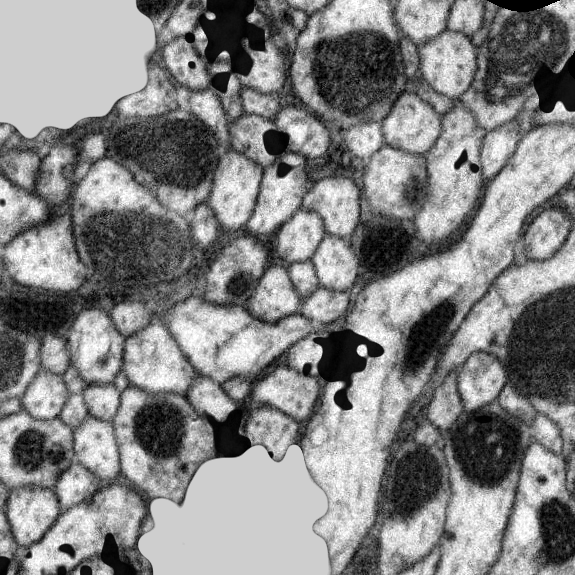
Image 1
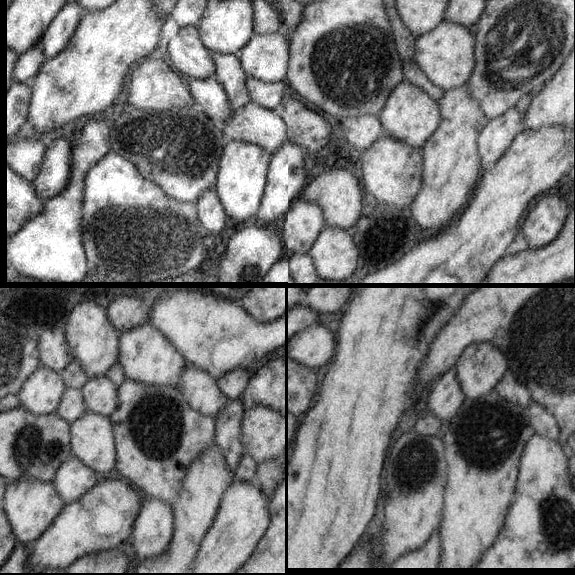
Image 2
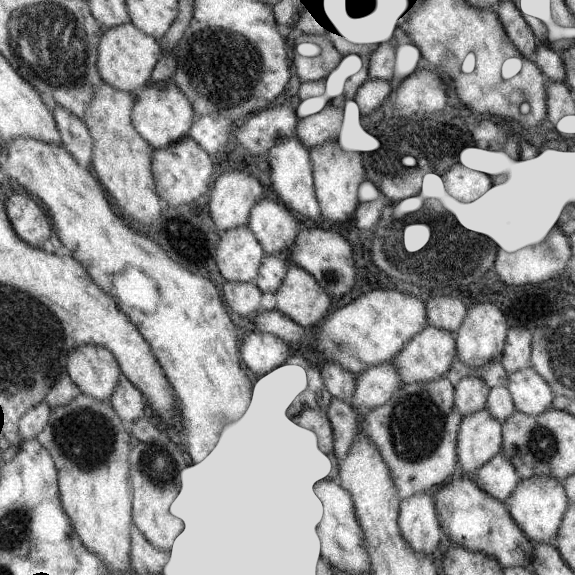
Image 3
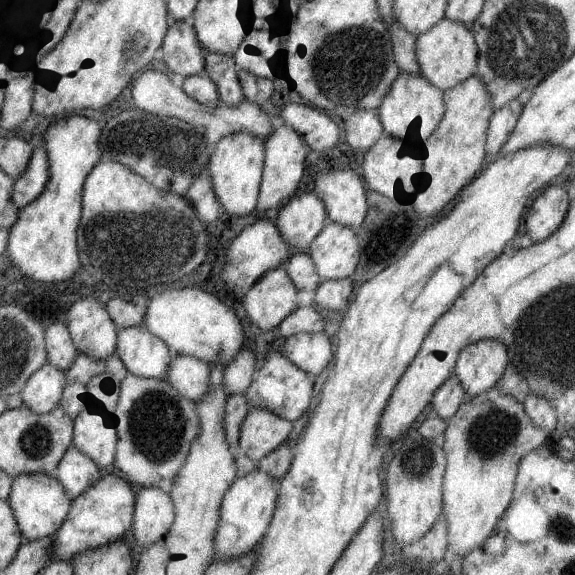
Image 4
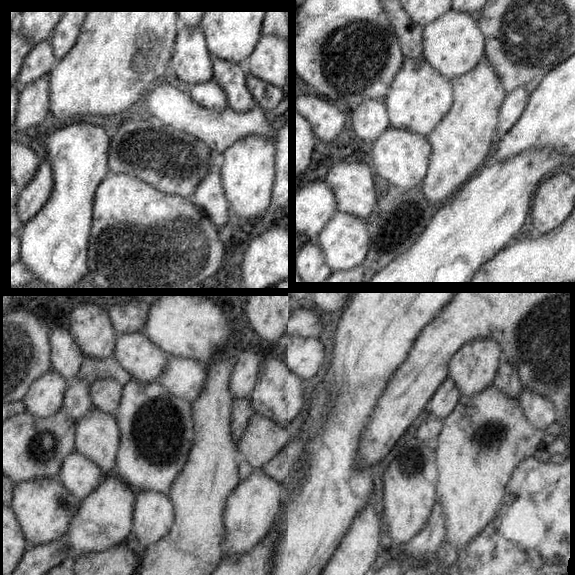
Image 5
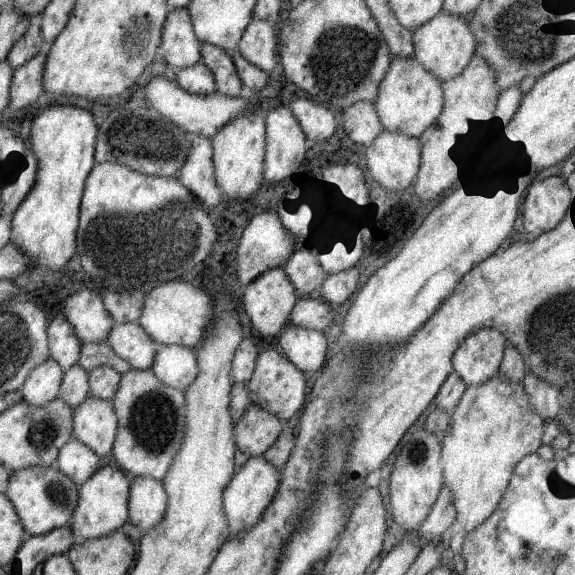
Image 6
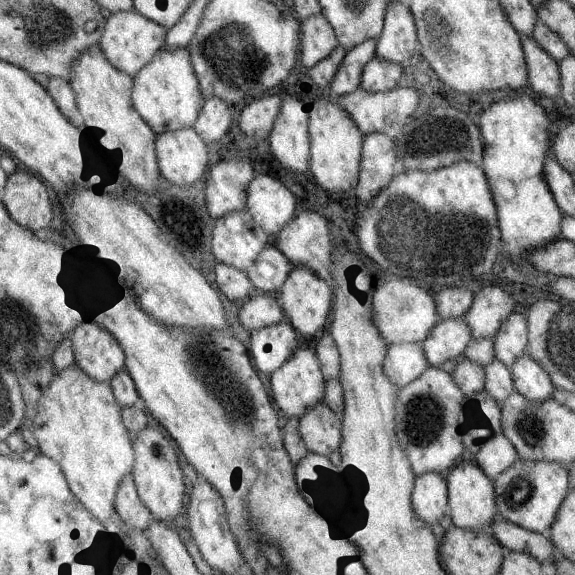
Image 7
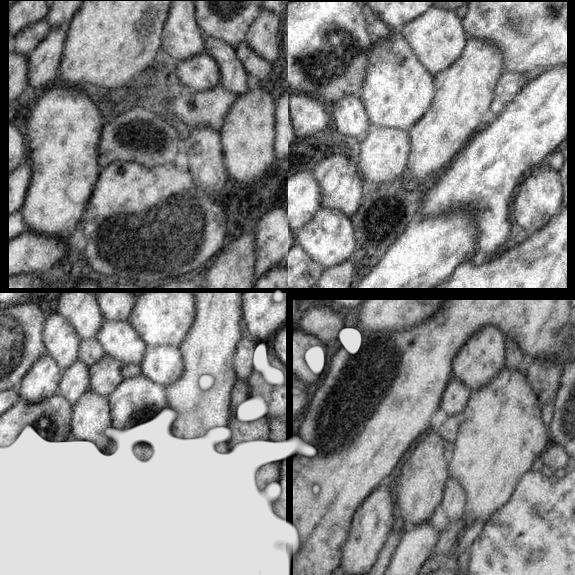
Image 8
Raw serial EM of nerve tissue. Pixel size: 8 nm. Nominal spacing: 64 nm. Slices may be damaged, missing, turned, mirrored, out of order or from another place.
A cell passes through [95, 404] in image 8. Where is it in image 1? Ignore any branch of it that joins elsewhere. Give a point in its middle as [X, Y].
[95, 444]

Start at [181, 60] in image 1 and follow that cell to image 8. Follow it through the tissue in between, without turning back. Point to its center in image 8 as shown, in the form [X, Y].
[182, 38]

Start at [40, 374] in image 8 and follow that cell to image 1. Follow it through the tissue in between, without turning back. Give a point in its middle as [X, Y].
[44, 398]

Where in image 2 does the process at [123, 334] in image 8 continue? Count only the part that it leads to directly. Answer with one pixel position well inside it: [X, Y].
[148, 359]

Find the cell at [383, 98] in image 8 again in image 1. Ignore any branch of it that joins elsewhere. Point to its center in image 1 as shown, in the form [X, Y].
[413, 126]

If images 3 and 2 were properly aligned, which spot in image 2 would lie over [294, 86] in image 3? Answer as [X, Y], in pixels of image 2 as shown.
[286, 80]

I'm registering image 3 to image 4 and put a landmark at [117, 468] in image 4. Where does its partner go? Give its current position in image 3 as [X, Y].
[457, 468]

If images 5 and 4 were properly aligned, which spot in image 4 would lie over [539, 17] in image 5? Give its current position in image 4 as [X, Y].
[531, 23]

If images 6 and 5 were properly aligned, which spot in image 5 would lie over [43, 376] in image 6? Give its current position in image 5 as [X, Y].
[46, 384]

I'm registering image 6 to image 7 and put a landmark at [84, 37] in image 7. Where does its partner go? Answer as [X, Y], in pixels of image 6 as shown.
[490, 37]

